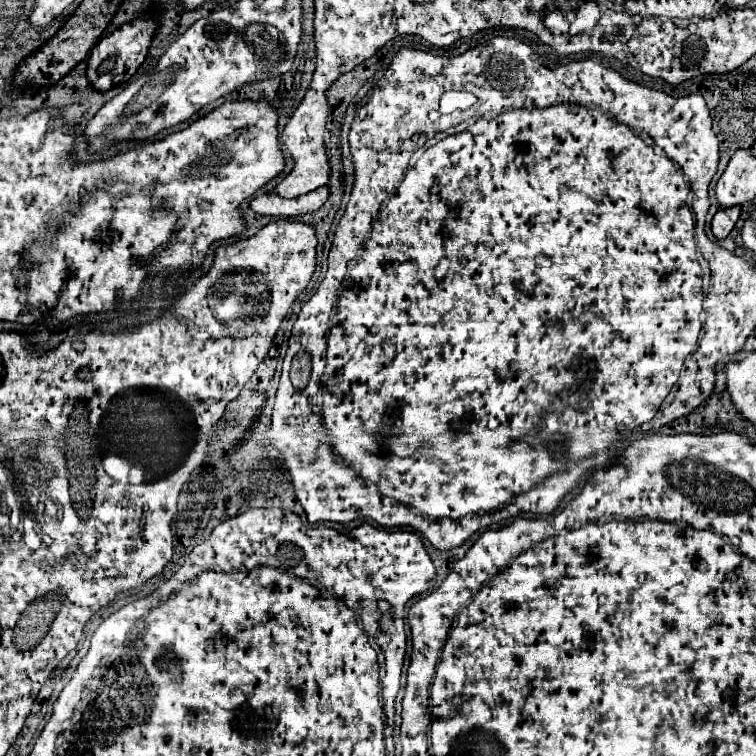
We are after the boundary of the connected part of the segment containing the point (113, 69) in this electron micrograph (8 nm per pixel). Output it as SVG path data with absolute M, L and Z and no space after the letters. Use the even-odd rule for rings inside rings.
M136 19L132 23L126 23L122 25L120 29L116 29L114 33L102 37L94 49L90 51L90 57L88 57L88 67L86 67L86 77L90 81L90 85L104 93L108 89L112 89L116 83L114 79L118 77L120 83L126 83L128 79L132 79L132 75L138 71L138 67L142 65L144 57L146 57L146 51L150 47L150 41L152 41L152 35L156 31L156 23L152 19Z

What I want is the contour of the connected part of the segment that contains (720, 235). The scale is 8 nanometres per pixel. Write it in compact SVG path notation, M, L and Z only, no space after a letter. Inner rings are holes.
M732 207L732 209L720 209L714 219L712 219L712 233L716 235L716 239L726 239L730 235L730 231L734 229L736 221L740 215L740 207Z

